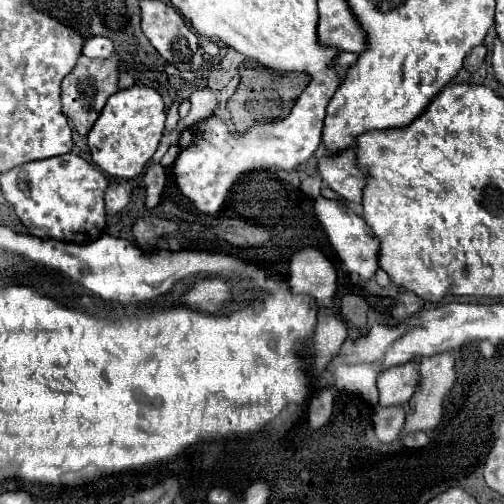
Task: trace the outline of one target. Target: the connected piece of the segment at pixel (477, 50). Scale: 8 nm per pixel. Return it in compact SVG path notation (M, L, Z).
M478 45L478 47L474 47L474 49L466 55L464 67L466 67L468 71L476 71L476 69L484 63L484 59L486 59L486 45Z

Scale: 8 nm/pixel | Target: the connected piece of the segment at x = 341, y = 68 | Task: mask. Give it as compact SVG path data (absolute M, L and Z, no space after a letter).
M339 52L339 54L333 60L333 67L336 68L339 77L344 78L345 72L348 70L352 63L356 62L358 54L351 52Z

